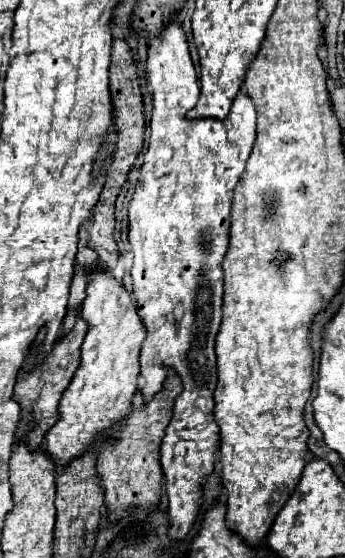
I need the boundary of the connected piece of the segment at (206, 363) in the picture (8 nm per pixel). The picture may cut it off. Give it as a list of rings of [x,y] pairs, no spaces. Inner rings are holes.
[[[172,18],[166,24],[166,28],[162,30],[160,36],[150,36],[146,66],[148,66],[148,84],[154,88],[154,100],[152,100],[152,120],[150,120],[150,146],[148,146],[148,150],[144,154],[144,164],[142,164],[142,170],[140,170],[140,182],[136,184],[136,192],[134,192],[134,198],[132,198],[130,208],[128,208],[128,218],[130,218],[128,238],[130,238],[130,246],[132,246],[132,254],[134,254],[134,266],[132,266],[130,274],[132,274],[132,284],[134,284],[132,292],[136,296],[138,314],[140,314],[140,320],[142,320],[144,328],[146,328],[146,338],[144,338],[142,352],[140,352],[140,374],[144,376],[146,382],[140,388],[140,394],[144,396],[144,402],[152,400],[154,394],[162,388],[168,368],[174,368],[176,374],[180,376],[182,384],[184,384],[184,390],[180,392],[180,396],[176,400],[176,406],[174,406],[174,418],[172,418],[170,426],[166,428],[166,436],[164,436],[162,448],[160,448],[160,466],[162,466],[164,476],[166,476],[166,496],[168,496],[168,518],[170,518],[168,536],[170,536],[170,540],[184,540],[188,536],[190,528],[194,526],[196,518],[198,518],[198,512],[200,512],[200,506],[202,506],[202,486],[208,482],[208,476],[214,470],[216,450],[220,446],[220,428],[218,428],[218,422],[214,418],[214,390],[216,390],[216,380],[218,380],[214,338],[216,338],[216,332],[218,332],[220,320],[222,320],[222,274],[224,274],[222,272],[222,258],[224,258],[224,254],[228,250],[230,206],[232,206],[234,188],[236,188],[238,180],[244,174],[246,160],[248,160],[248,156],[252,152],[252,146],[254,146],[254,140],[256,140],[256,108],[254,108],[250,96],[238,94],[226,120],[188,120],[186,118],[186,112],[190,108],[194,108],[194,104],[198,102],[198,78],[196,78],[196,72],[194,72],[194,64],[190,60],[188,42],[186,42],[184,30],[180,28],[176,18]]]

